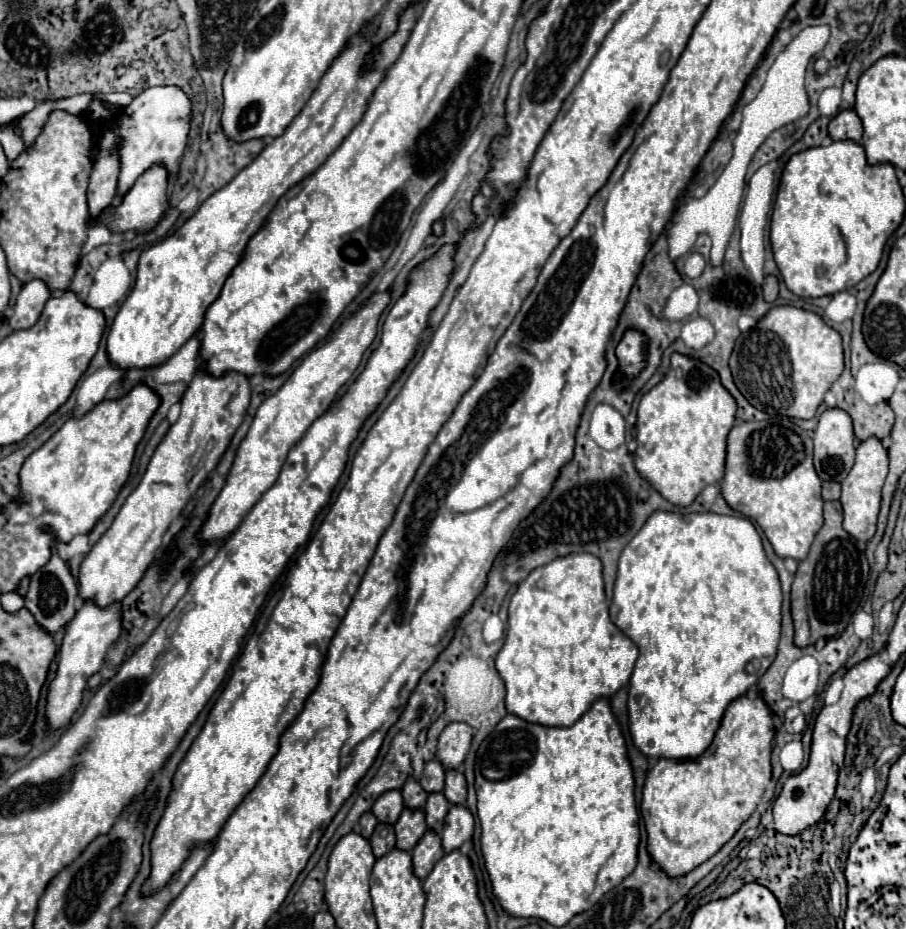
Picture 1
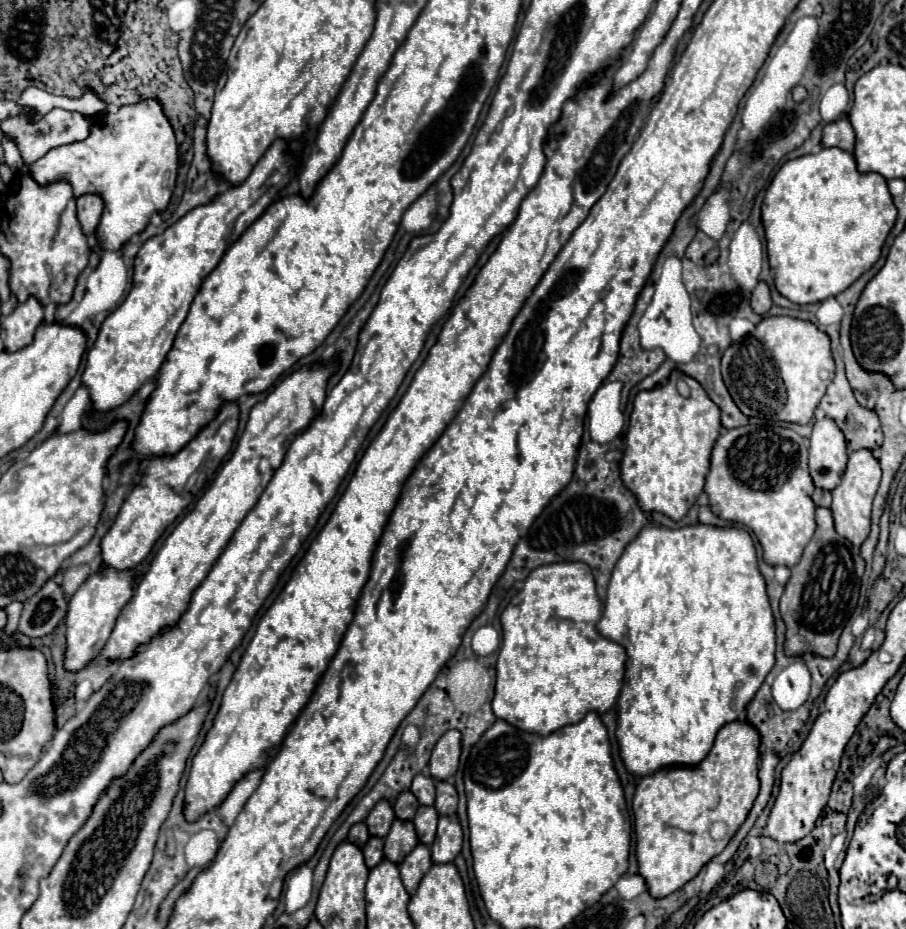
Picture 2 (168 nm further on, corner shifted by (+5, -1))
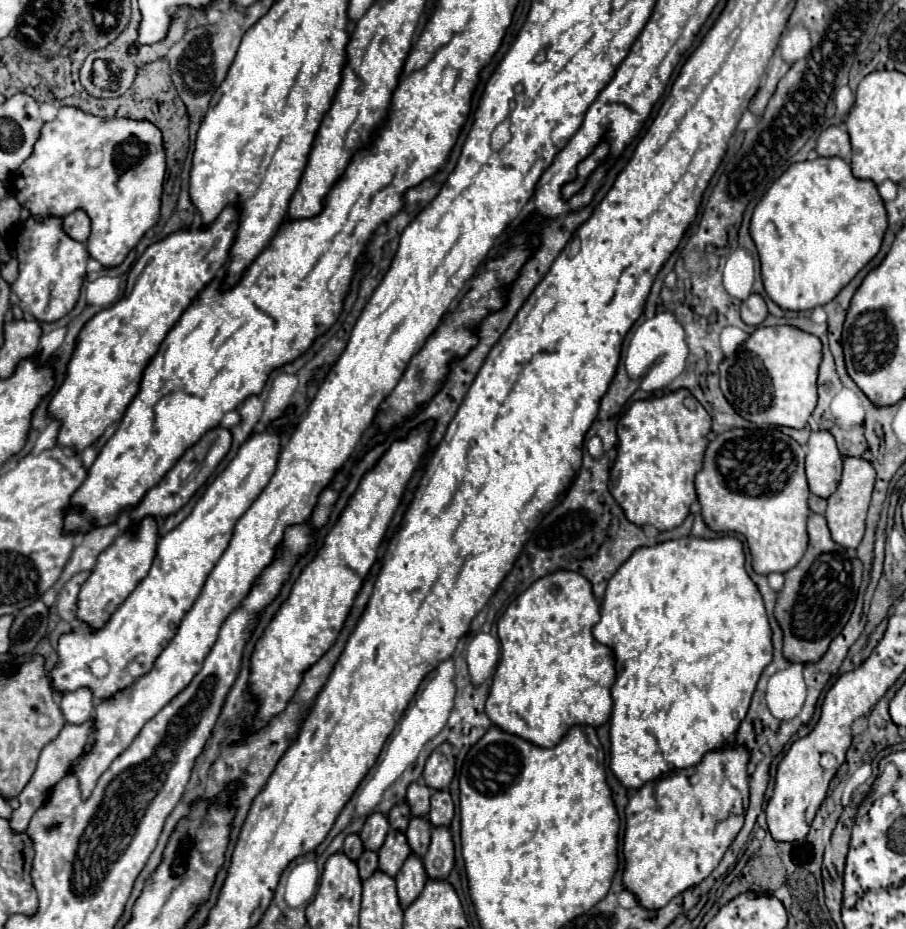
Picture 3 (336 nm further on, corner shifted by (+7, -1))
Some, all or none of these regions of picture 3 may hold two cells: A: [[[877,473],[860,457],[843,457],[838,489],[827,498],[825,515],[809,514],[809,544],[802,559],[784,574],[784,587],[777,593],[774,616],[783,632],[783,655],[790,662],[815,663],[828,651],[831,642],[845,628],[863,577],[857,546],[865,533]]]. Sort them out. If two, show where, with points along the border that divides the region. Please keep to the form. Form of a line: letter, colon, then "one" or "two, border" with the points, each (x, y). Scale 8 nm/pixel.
A: two, border (825, 515), (830, 536), (845, 547), (855, 550)

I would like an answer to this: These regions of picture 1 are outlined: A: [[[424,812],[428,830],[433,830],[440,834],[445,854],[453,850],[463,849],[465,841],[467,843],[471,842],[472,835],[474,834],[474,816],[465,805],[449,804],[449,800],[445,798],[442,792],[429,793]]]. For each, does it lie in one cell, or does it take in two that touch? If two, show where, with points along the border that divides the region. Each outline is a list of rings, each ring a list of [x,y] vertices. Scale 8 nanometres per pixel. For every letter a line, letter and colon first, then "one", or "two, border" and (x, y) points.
A: two, border (450, 804), (444, 817), (440, 834)

